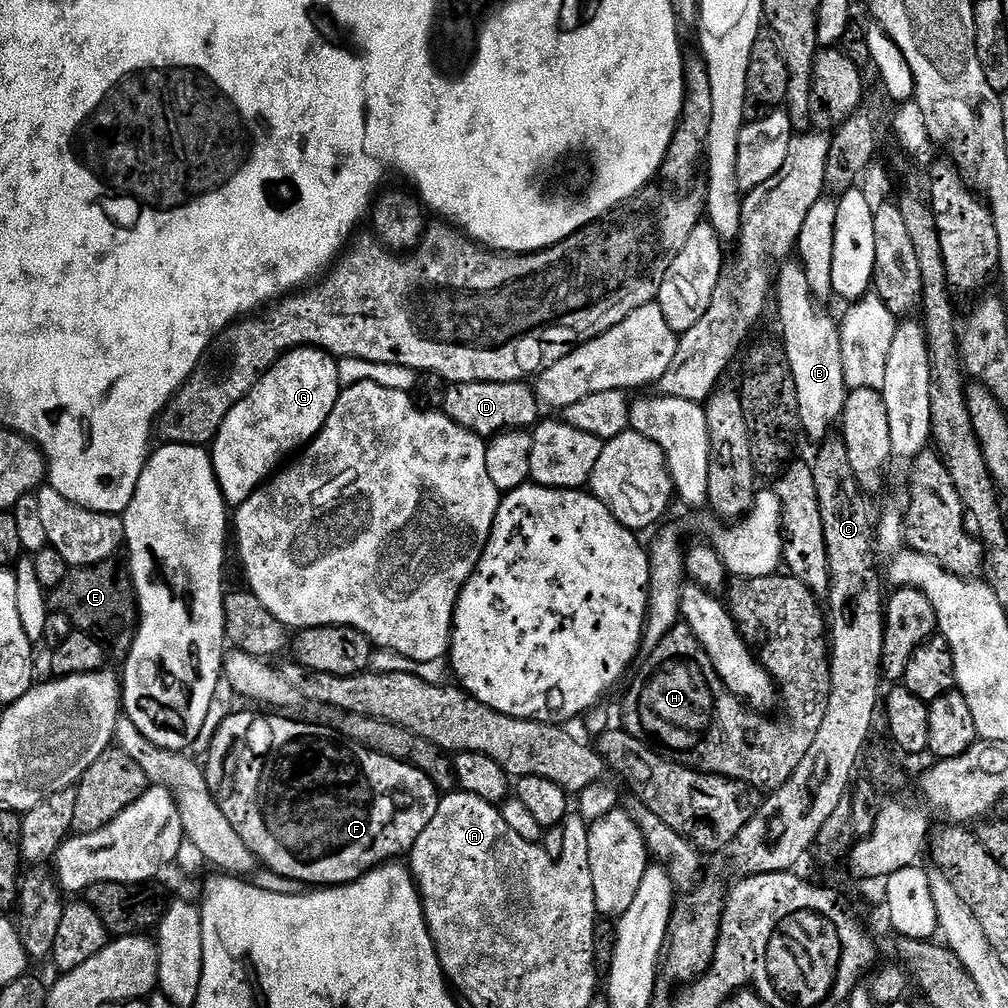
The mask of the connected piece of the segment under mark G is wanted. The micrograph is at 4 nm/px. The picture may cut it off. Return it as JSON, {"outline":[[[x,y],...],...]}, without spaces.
{"outline":[[[296,348],[260,379],[260,383],[249,396],[238,402],[234,410],[230,410],[211,449],[212,463],[216,465],[216,476],[220,479],[220,488],[223,489],[224,498],[229,505],[247,505],[251,501],[248,499],[255,494],[256,487],[260,483],[263,485],[281,467],[279,464],[291,452],[299,453],[305,446],[311,445],[312,441],[328,427],[342,395],[340,368],[336,364],[339,364],[337,357],[324,352],[321,348]]]}

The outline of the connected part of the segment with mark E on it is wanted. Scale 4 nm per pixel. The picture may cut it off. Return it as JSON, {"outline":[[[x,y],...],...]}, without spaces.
{"outline":[[[105,562],[94,564],[90,568],[76,568],[73,573],[72,578],[66,584],[58,587],[56,593],[51,593],[51,607],[57,613],[66,614],[75,629],[87,632],[89,636],[95,636],[97,640],[107,645],[111,651],[113,648],[116,652],[131,653],[132,641],[136,638],[138,627],[138,597],[127,567],[120,565],[119,568],[116,562]]]}

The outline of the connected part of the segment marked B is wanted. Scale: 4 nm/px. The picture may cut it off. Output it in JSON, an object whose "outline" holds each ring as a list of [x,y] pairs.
{"outline":[[[788,262],[783,268],[784,273],[778,276],[774,288],[774,304],[780,307],[780,328],[784,331],[782,351],[794,374],[794,386],[798,386],[801,429],[807,439],[809,436],[824,442],[829,439],[828,431],[841,423],[850,391],[842,370],[840,329],[837,321],[832,321],[816,305],[819,303],[810,290],[810,278],[806,278],[804,265]]]}

